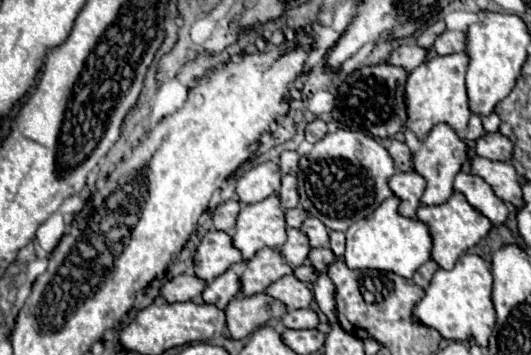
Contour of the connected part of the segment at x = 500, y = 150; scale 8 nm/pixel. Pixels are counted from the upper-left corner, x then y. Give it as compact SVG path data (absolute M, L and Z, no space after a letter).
M486 132L476 140L476 154L496 162L508 162L512 158L512 142L500 132L496 134Z

